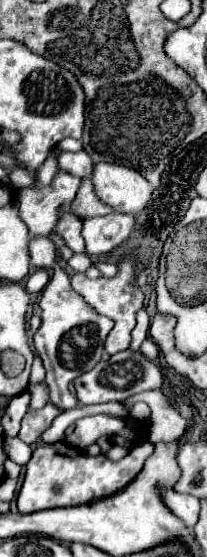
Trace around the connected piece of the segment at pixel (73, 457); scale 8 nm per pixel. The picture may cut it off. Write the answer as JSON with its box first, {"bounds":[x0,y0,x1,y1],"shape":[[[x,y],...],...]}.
{"bounds":[17,442,155,512],"shape":[[[55,442],[55,444],[39,444],[33,450],[31,460],[27,462],[25,480],[17,496],[19,512],[37,512],[45,508],[57,508],[57,506],[79,506],[87,504],[99,498],[107,498],[121,488],[125,488],[141,470],[145,460],[153,454],[155,446],[151,442],[143,442],[143,446],[135,446],[127,458],[113,462],[99,456],[87,456],[79,452],[77,448],[69,446],[67,442]]]}

